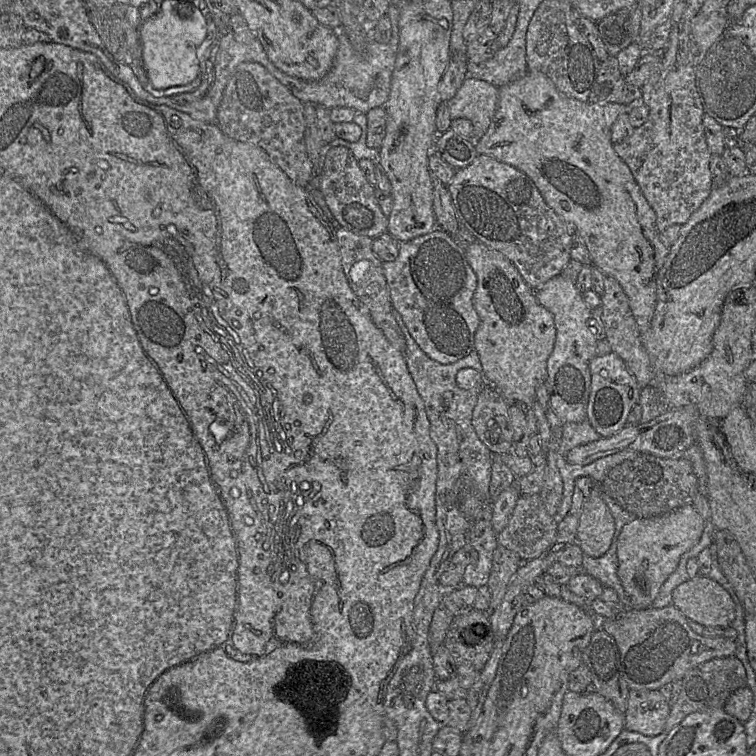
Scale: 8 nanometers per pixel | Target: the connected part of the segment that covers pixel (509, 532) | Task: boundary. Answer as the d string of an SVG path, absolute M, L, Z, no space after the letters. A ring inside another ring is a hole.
M539 493L520 495L507 525L497 534L497 542L505 548L515 552L522 561L525 562L539 557L546 551L555 539L557 527L558 519L547 512Z

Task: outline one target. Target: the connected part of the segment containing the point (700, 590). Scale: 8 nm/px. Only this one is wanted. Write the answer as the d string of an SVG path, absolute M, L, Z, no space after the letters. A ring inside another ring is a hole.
M700 576L679 585L672 594L672 605L688 620L705 627L728 628L735 619L735 603L716 581Z

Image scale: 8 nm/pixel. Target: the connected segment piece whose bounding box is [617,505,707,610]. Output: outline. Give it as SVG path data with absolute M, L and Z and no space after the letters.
M692 505L649 518L636 518L618 537L618 577L629 596L630 609L647 609L663 583L677 568L680 557L701 539L707 522Z

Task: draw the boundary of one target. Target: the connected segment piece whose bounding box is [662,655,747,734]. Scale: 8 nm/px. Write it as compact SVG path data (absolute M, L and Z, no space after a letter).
M733 655L712 659L693 667L685 674L680 683L678 699L670 708L662 733L668 734L691 713L723 708L726 700L735 690L747 686L747 676L743 663Z

